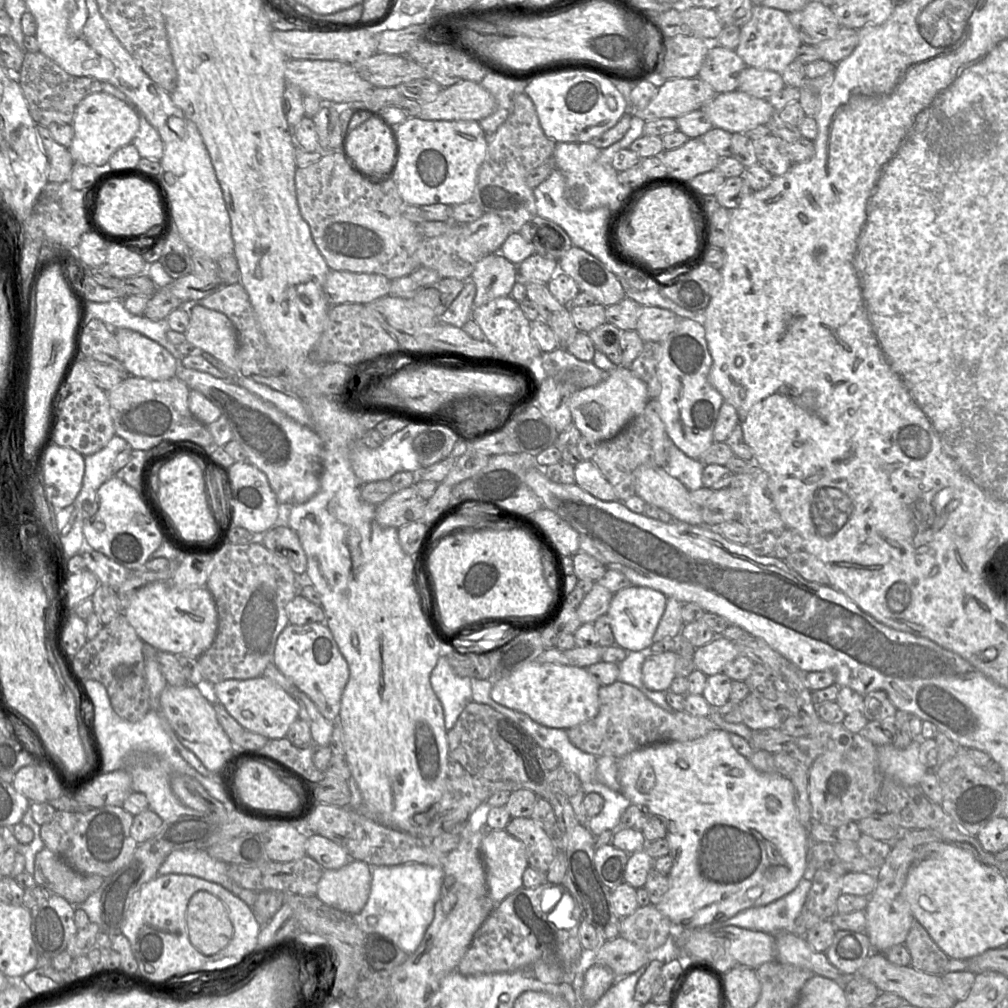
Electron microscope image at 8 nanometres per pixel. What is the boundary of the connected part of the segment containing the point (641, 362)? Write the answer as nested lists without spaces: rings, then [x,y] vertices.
[[[645,342],[639,356],[629,369],[641,379],[646,387],[649,399],[657,399],[660,393],[660,383],[657,376],[660,343]]]

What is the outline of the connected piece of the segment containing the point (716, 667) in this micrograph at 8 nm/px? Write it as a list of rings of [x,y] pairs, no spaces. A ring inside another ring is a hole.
[[[715,636],[709,643],[695,649],[693,663],[696,670],[709,677],[722,673],[725,666],[739,654],[735,642],[723,636]]]

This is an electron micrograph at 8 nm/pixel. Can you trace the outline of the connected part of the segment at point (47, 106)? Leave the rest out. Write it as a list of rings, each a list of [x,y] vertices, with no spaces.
[[[40,51],[25,52],[17,81],[33,120],[43,126],[53,122],[71,124],[78,104],[86,96],[102,91],[101,81],[93,77],[71,75]]]

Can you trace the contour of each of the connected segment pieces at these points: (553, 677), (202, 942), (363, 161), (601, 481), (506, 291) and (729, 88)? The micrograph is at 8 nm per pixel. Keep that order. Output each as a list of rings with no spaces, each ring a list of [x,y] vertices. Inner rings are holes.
[[[533,661],[508,677],[494,681],[490,695],[498,704],[523,713],[540,725],[567,730],[594,718],[598,714],[598,691],[600,687],[589,675],[586,668]]]
[[[197,891],[190,898],[186,923],[189,941],[205,956],[217,954],[232,939],[233,926],[226,906],[207,891]]]
[[[369,117],[348,133],[346,149],[352,160],[369,173],[384,176],[391,170],[395,155],[391,131],[376,118]]]
[[[582,460],[574,466],[575,484],[595,498],[612,502],[617,495],[612,486],[591,460]]]
[[[501,253],[489,254],[477,262],[470,280],[476,286],[473,309],[495,298],[510,296],[518,280],[517,265],[508,261]]]
[[[710,44],[697,77],[710,85],[717,94],[732,92],[738,90],[739,75],[745,67],[745,62],[737,55],[735,50],[718,44]]]

